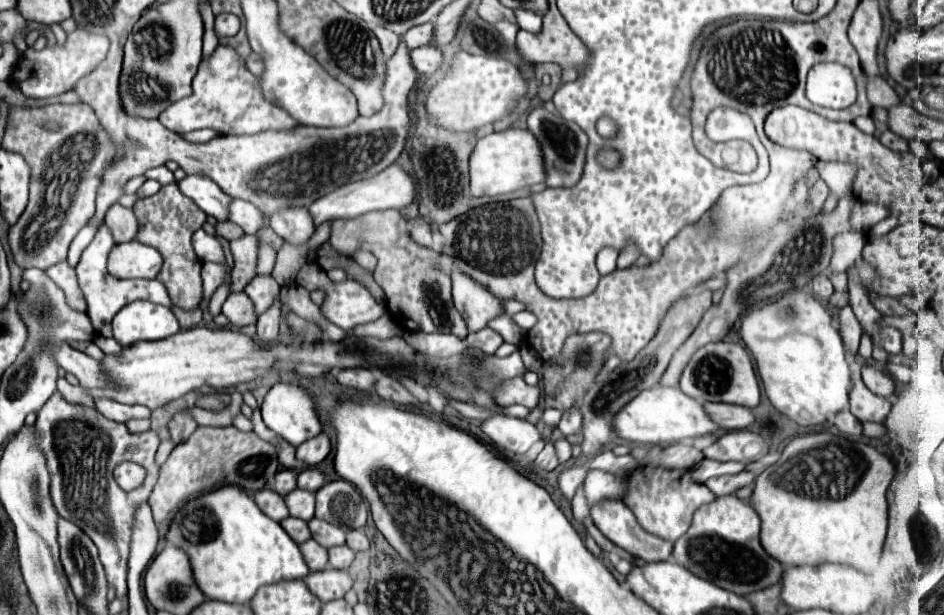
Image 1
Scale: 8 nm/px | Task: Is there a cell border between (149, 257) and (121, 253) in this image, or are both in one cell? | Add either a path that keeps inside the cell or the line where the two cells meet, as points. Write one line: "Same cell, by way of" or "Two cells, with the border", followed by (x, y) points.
Same cell, by way of (135, 254)

